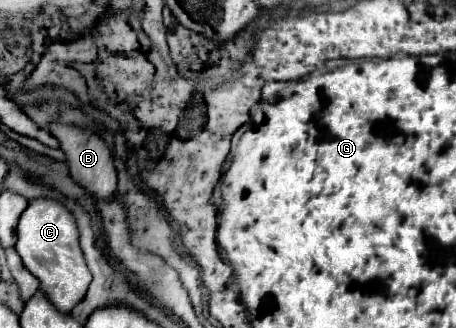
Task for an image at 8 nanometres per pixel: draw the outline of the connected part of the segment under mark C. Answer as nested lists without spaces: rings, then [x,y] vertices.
[[[50,198],[30,200],[18,224],[16,252],[24,266],[40,280],[40,290],[54,302],[56,310],[70,312],[78,300],[84,298],[90,284],[90,270],[84,262],[84,254],[78,244],[78,228],[74,216],[58,202]]]

